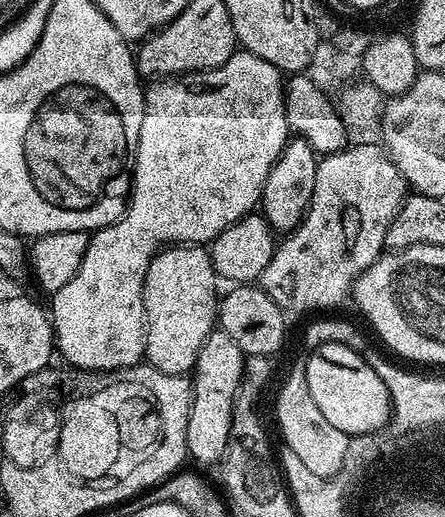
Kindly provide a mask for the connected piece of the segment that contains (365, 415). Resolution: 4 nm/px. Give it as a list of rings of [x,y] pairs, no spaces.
[[[325,342],[304,359],[307,383],[316,406],[328,423],[348,436],[384,431],[391,422],[390,398],[387,385],[376,375],[375,368],[351,348],[338,342]]]

